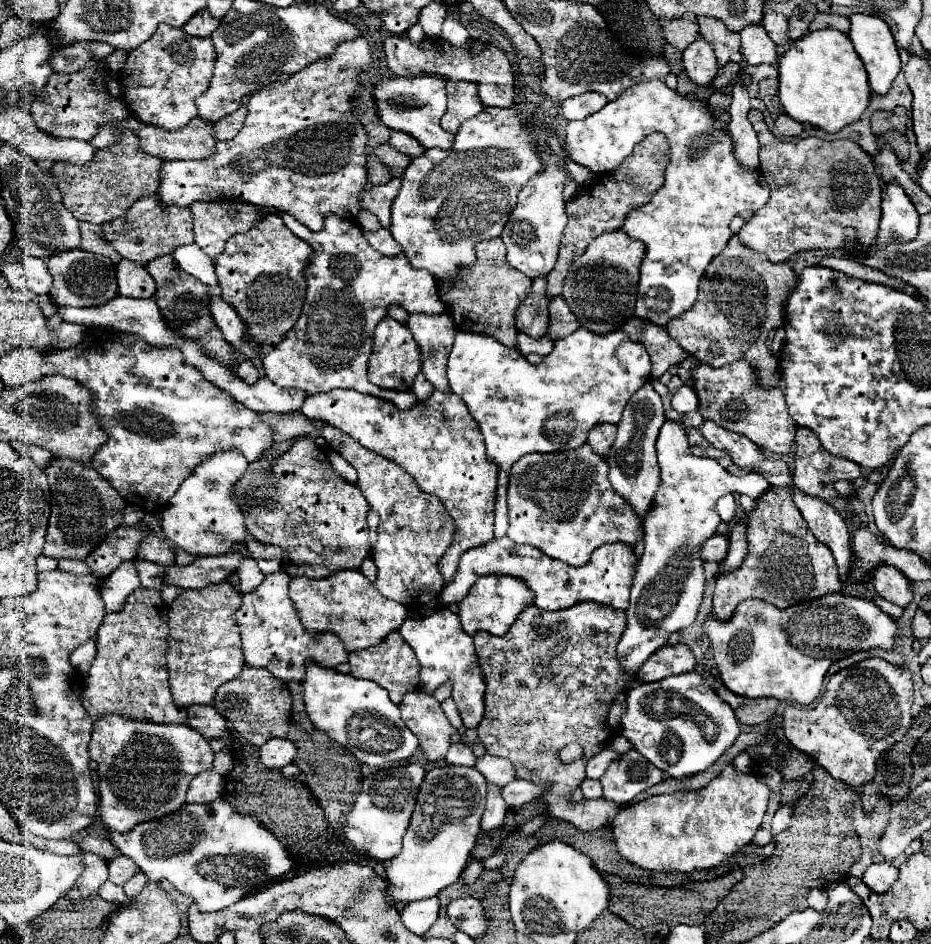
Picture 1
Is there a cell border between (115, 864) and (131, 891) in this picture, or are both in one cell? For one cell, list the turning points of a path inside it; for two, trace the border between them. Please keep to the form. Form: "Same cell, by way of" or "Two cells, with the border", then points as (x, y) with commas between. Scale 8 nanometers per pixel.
Two cells, with the border (123, 886), (132, 877), (141, 874), (141, 872)

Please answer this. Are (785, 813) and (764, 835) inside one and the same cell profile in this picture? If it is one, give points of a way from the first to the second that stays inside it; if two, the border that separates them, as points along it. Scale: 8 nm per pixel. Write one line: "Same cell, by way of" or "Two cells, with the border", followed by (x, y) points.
Two cells, with the border (773, 836), (771, 824), (773, 821), (774, 813), (777, 810)

